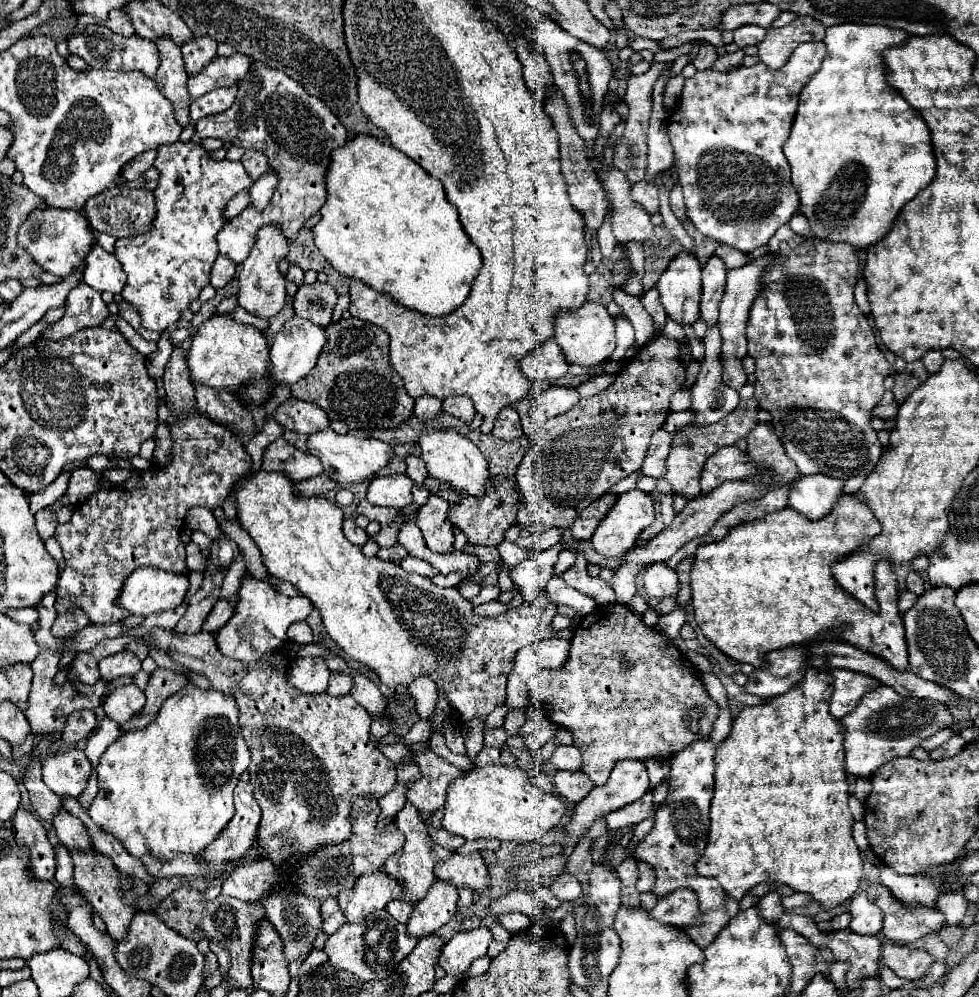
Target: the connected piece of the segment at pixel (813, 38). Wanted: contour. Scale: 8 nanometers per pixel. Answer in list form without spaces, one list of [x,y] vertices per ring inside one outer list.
[[[799,16],[785,28],[769,28],[765,40],[757,46],[759,58],[769,68],[781,68],[801,42],[817,42],[825,38],[825,26],[809,16]]]

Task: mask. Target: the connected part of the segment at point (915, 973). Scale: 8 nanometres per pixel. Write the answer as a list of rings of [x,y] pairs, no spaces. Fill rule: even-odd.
[[[893,942],[883,944],[881,958],[899,978],[907,978],[907,980],[923,978],[933,964],[933,956],[927,950],[915,950]]]

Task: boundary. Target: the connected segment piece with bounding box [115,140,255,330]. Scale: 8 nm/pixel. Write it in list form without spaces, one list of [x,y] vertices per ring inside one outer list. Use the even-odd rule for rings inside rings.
[[[173,142],[157,146],[155,168],[159,172],[157,188],[153,190],[157,214],[151,228],[143,234],[119,238],[115,242],[115,256],[123,264],[129,280],[121,292],[125,300],[129,300],[137,312],[141,314],[143,326],[149,330],[165,330],[179,322],[181,314],[191,306],[193,300],[199,298],[201,290],[209,284],[211,268],[217,260],[217,242],[215,234],[229,222],[223,214],[225,206],[233,196],[241,190],[249,190],[255,180],[247,174],[241,162],[215,162],[209,152],[195,142]]]

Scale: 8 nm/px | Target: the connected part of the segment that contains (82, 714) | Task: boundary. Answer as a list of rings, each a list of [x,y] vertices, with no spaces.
[[[77,710],[67,716],[65,728],[61,732],[61,738],[67,744],[75,744],[81,738],[87,738],[97,728],[97,718],[93,710]]]

